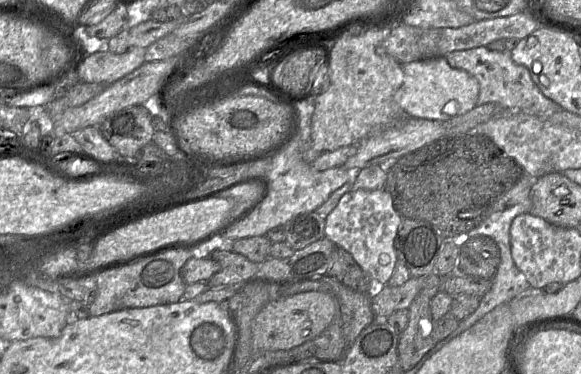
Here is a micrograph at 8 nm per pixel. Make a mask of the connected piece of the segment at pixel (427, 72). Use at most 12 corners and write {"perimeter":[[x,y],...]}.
{"perimeter":[[445,57],[410,62],[394,100],[445,122],[477,106],[478,81]]}

